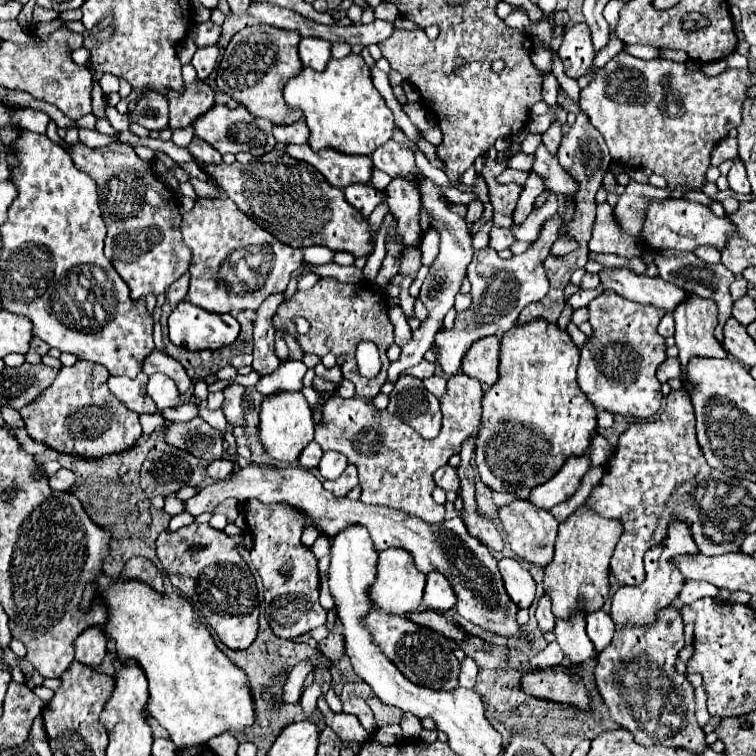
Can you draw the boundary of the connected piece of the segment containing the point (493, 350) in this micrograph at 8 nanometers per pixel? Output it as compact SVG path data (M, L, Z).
M488 336L472 342L462 360L462 372L486 386L492 386L498 380L498 352L500 352L498 336Z

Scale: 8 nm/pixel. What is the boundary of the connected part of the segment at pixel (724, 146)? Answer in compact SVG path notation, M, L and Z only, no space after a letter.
M732 136L722 138L712 150L712 166L720 166L724 160L734 160L738 156L737 139Z

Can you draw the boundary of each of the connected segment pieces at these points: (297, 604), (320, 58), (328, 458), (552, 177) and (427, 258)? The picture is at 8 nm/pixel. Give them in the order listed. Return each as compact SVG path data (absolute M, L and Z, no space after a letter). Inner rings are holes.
M248 500L244 502L244 518L246 518L248 530L254 536L250 560L264 582L264 600L268 606L264 612L266 612L266 620L272 626L274 634L280 638L296 638L308 630L314 630L320 624L326 624L328 610L324 610L318 600L318 584L320 584L318 560L312 554L312 550L304 546L300 540L302 530L304 530L304 514L300 510L294 510L288 504L264 504L260 500Z
M304 36L298 44L298 54L304 66L314 70L324 70L328 56L330 56L330 42L316 38L316 36Z
M330 450L330 452L324 452L318 470L320 470L322 478L326 478L326 480L336 480L336 478L344 472L346 466L348 466L348 460L344 458L344 454Z
M542 144L534 152L534 166L532 166L532 170L534 170L534 174L538 174L542 178L542 182L546 184L546 188L554 190L554 194L576 196L578 184L572 180L570 174L566 174L562 170L562 166L558 166L556 158L552 158L548 154L548 150L544 150Z
M430 226L422 238L422 264L430 266L436 260L438 250L440 250L440 232L434 226Z

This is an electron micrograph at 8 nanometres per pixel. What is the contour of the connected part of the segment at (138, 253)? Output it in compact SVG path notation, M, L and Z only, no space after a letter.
M76 142L70 146L70 158L98 184L102 218L108 228L104 254L128 284L130 298L164 294L190 266L190 250L182 242L182 216L174 192L152 172L150 162L140 160L134 148L126 144L88 148Z

